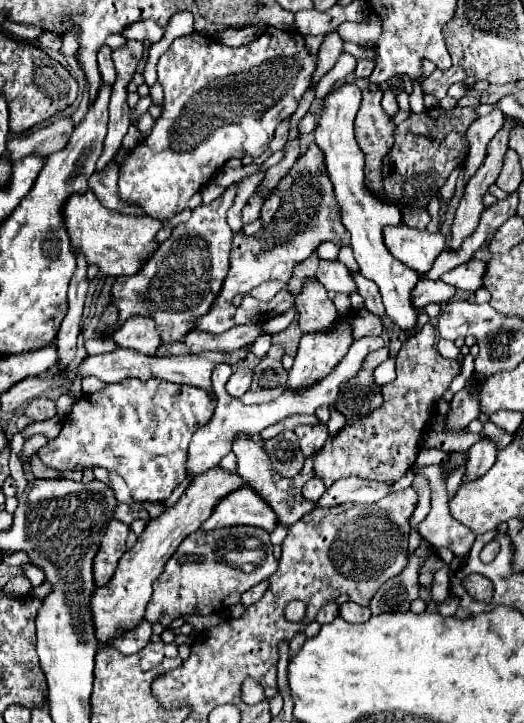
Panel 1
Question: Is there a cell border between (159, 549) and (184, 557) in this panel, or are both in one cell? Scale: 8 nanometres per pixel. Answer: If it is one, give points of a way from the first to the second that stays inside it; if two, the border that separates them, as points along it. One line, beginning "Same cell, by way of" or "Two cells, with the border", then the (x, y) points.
Two cells, with the border (148, 603), (152, 598), (152, 585), (163, 573), (165, 564), (177, 551), (181, 542), (189, 534), (193, 534), (193, 532), (200, 529)

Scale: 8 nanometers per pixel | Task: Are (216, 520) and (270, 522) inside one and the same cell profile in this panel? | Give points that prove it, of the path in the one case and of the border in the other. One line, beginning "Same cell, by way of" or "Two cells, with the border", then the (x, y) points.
Same cell, by way of (242, 515)

